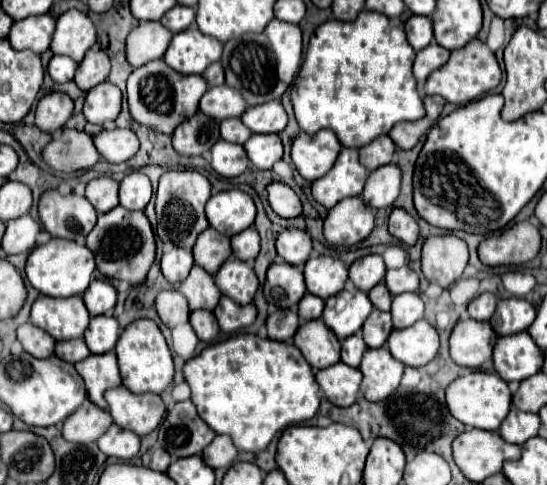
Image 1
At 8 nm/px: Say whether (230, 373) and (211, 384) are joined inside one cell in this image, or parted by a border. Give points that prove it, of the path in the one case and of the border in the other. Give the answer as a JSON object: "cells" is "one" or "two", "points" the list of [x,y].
{"cells":"one","points":[[222,384]]}

